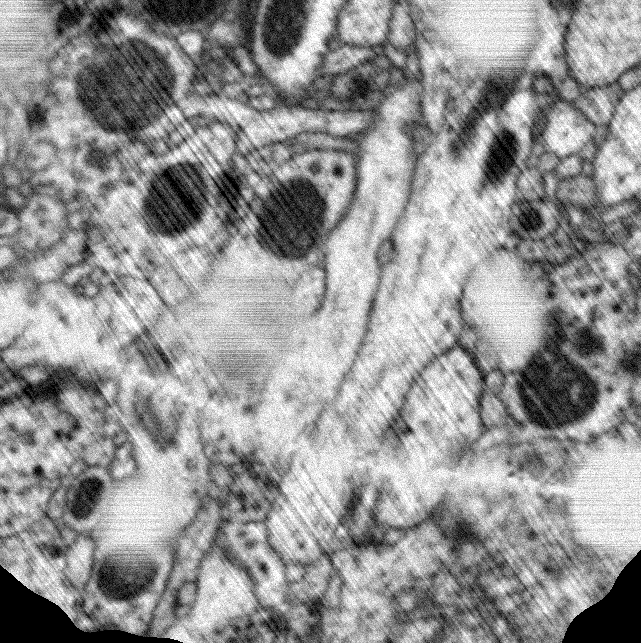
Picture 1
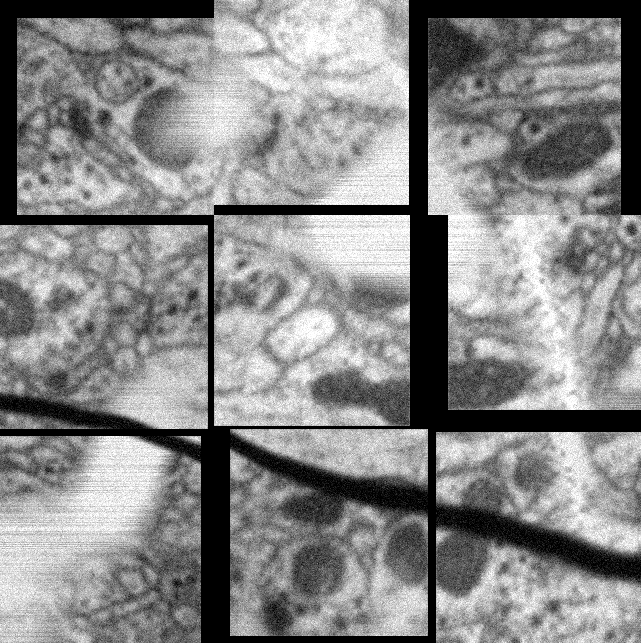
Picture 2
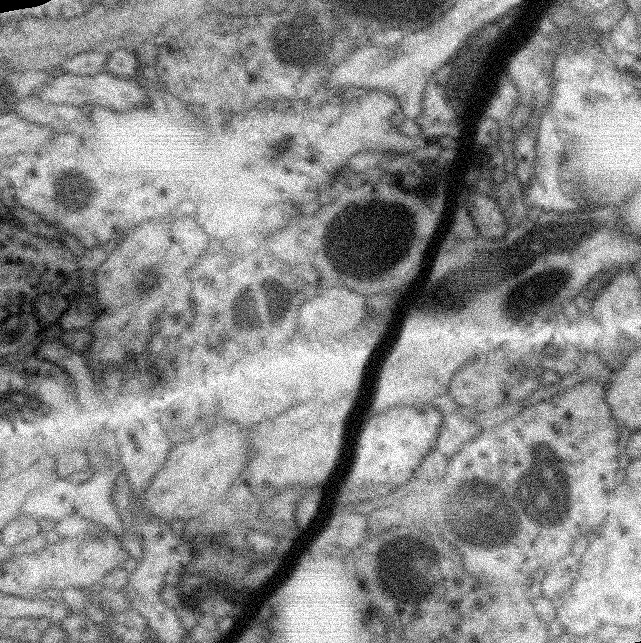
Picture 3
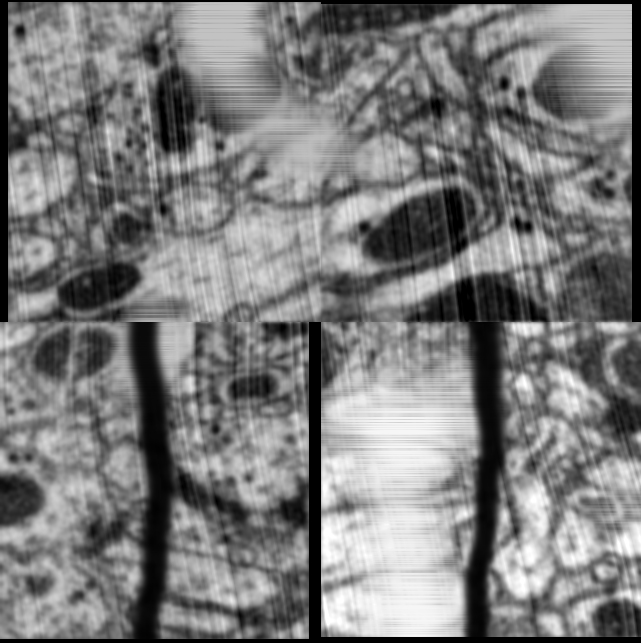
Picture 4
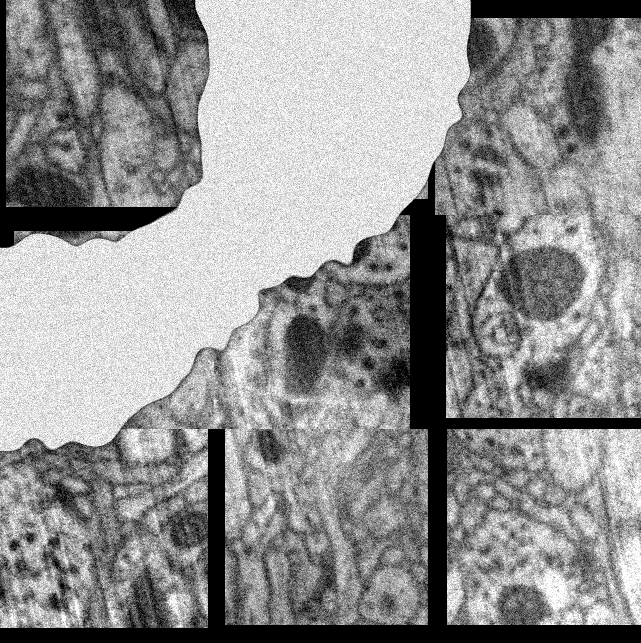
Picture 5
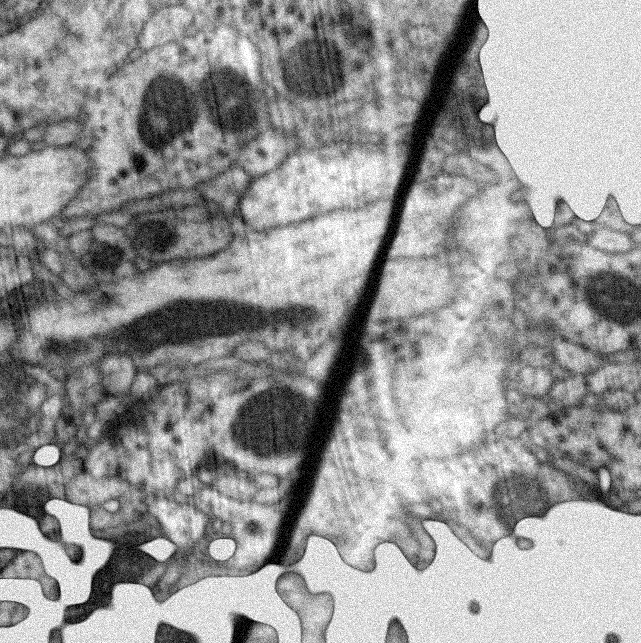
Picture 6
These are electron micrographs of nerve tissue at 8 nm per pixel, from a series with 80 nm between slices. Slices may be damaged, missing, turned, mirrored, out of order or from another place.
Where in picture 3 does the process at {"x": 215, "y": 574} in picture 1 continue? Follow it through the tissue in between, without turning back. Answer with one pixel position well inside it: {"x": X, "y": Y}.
{"x": 90, "y": 499}

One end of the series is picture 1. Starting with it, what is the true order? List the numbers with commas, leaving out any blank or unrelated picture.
1, 4, 3, 6, 2, 5

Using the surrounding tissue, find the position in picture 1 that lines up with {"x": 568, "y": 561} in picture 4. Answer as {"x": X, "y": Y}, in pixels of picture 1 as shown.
{"x": 215, "y": 574}

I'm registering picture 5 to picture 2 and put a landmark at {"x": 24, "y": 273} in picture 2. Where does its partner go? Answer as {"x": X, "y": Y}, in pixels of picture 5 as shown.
{"x": 486, "y": 598}

